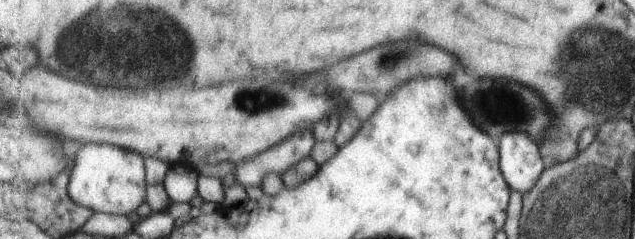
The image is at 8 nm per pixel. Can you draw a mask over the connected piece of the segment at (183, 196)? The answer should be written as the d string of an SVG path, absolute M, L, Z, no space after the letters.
M187 163L172 166L165 183L172 201L193 201L199 195L199 175L197 169Z

